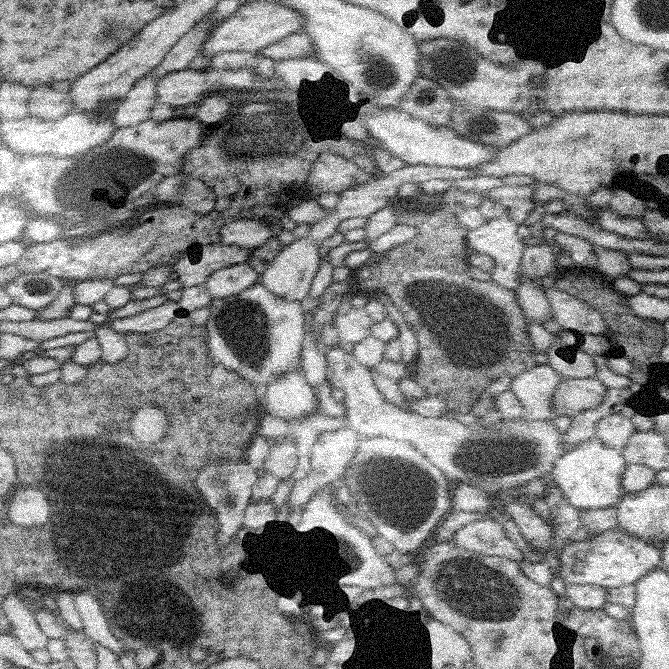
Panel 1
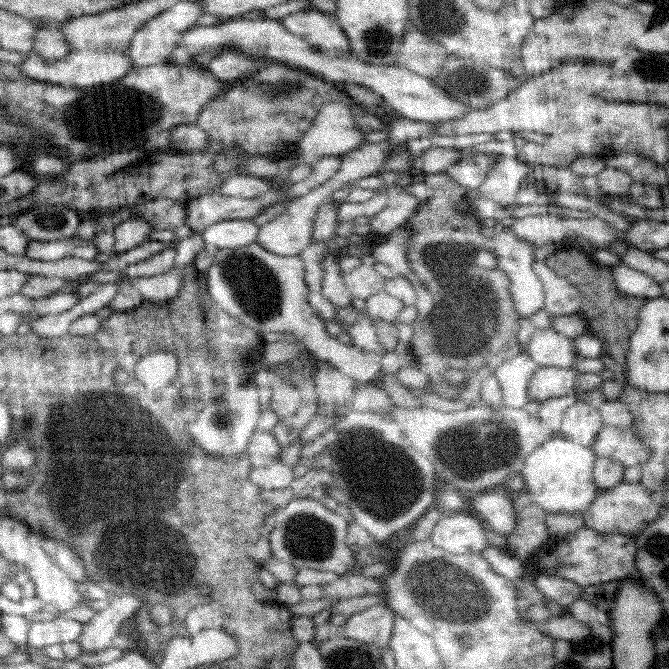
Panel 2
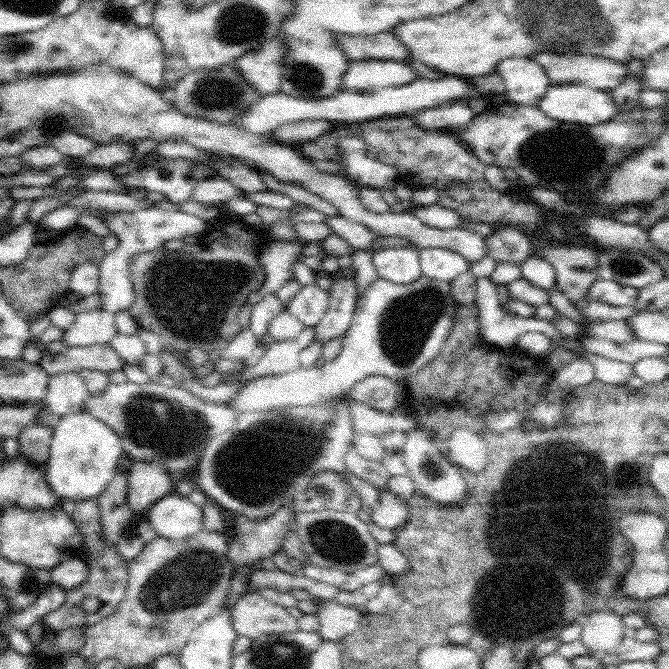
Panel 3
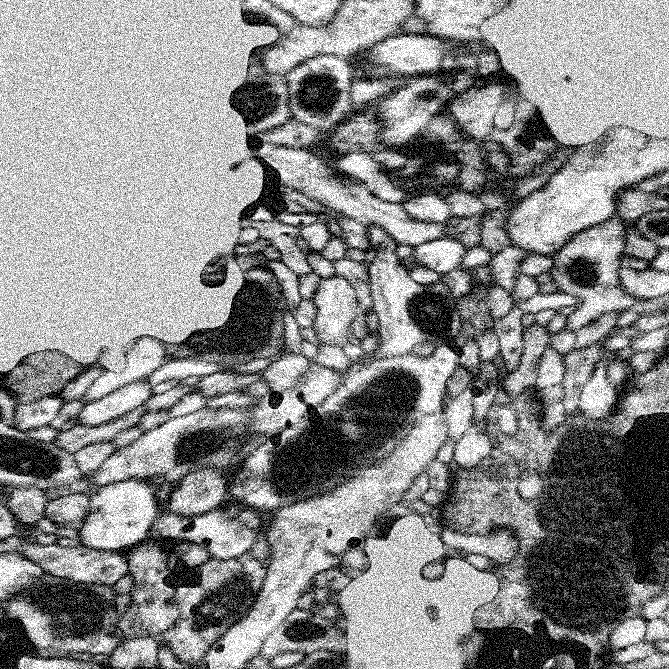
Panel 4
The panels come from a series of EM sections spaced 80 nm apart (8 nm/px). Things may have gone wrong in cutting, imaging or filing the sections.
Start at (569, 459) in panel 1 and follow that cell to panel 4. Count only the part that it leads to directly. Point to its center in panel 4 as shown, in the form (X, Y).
(123, 512)

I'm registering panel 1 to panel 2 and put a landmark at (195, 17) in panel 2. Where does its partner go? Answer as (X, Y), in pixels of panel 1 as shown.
(180, 65)

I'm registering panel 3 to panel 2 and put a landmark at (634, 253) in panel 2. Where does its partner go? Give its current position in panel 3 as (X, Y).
(13, 229)

